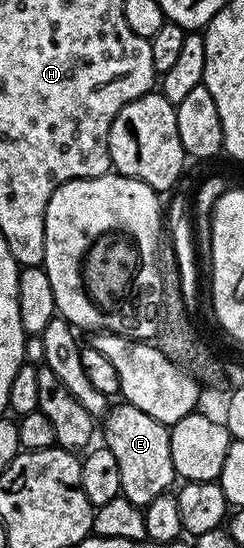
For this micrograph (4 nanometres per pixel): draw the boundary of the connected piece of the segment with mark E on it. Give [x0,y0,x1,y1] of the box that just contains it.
[101,402,177,506]

